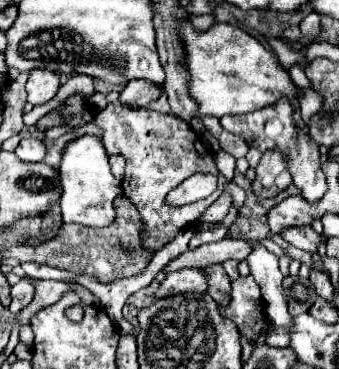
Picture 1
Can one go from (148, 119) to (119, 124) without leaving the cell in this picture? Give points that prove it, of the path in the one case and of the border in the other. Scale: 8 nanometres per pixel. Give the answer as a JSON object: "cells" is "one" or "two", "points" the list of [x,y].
{"cells":"one","points":[[131,118]]}

